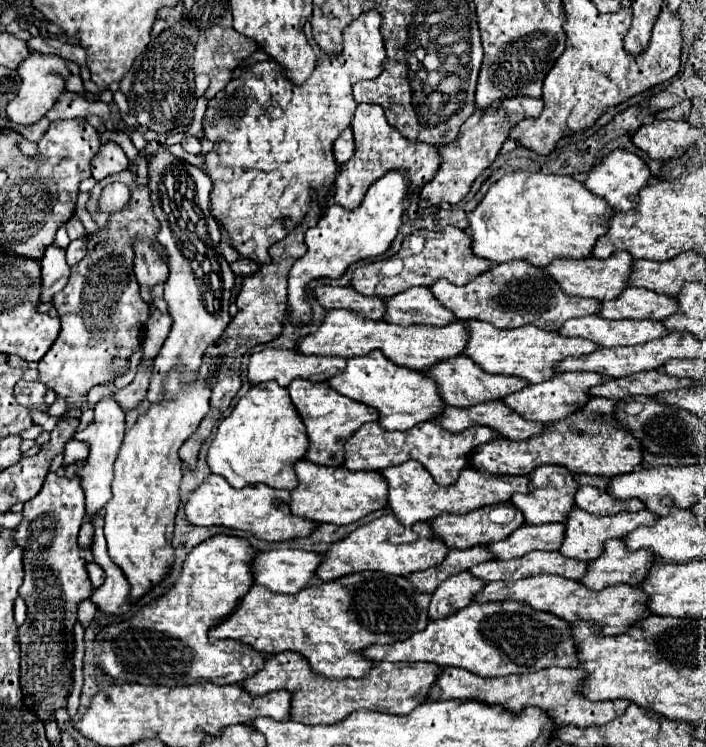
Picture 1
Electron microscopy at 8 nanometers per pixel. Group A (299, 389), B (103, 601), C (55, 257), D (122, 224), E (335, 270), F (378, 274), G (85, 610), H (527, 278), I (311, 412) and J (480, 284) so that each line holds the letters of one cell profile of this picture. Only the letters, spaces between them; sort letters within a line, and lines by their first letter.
A I
B
C
D
E
F
G
H J

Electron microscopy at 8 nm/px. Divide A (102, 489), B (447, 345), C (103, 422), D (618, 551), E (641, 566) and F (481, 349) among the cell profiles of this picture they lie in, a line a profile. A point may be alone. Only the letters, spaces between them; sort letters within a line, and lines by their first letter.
A C
B
D E
F

